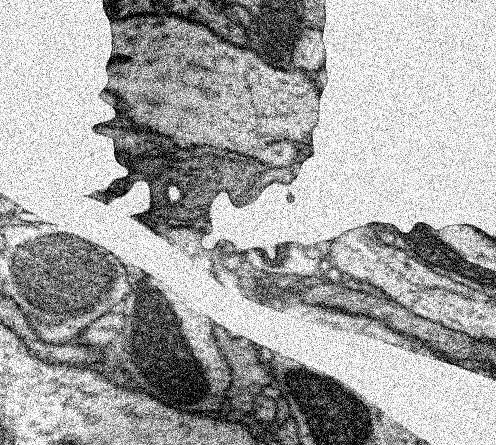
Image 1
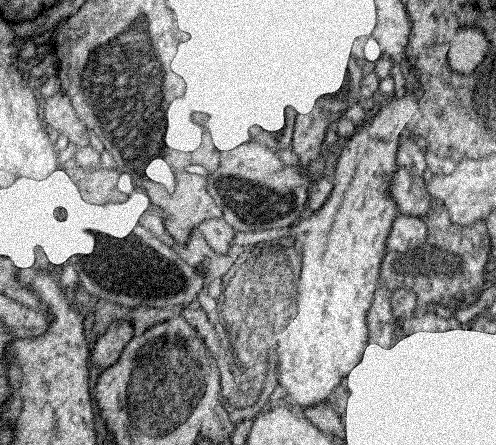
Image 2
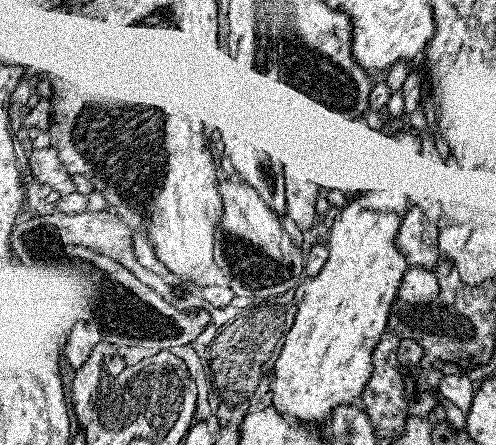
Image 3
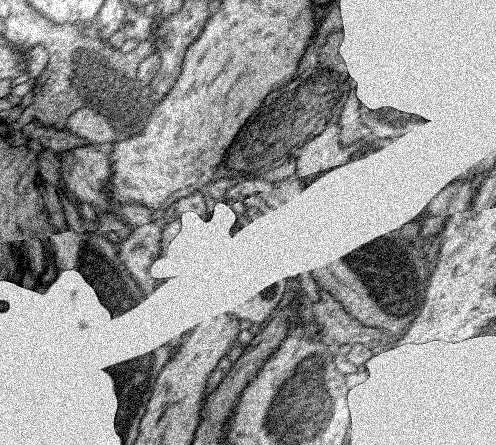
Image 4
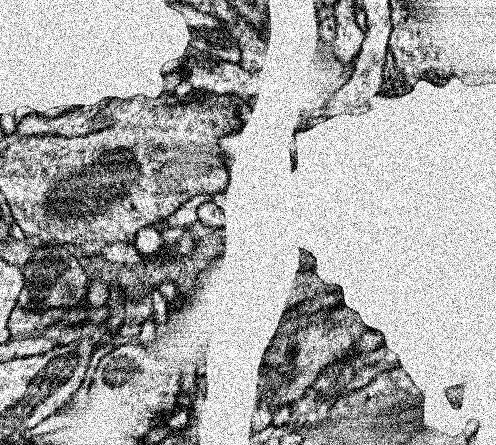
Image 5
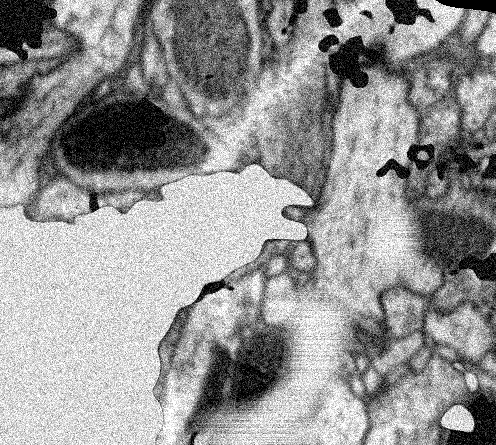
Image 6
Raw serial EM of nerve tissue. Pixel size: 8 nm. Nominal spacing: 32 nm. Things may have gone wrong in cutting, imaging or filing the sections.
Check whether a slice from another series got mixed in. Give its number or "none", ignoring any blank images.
5

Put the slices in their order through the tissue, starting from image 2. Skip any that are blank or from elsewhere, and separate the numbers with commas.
2, 3, 6, 1, 4

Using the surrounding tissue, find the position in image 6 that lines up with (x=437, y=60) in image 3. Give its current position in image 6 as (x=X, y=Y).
(x=382, y=406)

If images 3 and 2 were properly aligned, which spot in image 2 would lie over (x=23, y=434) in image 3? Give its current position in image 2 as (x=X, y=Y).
(x=46, y=424)

